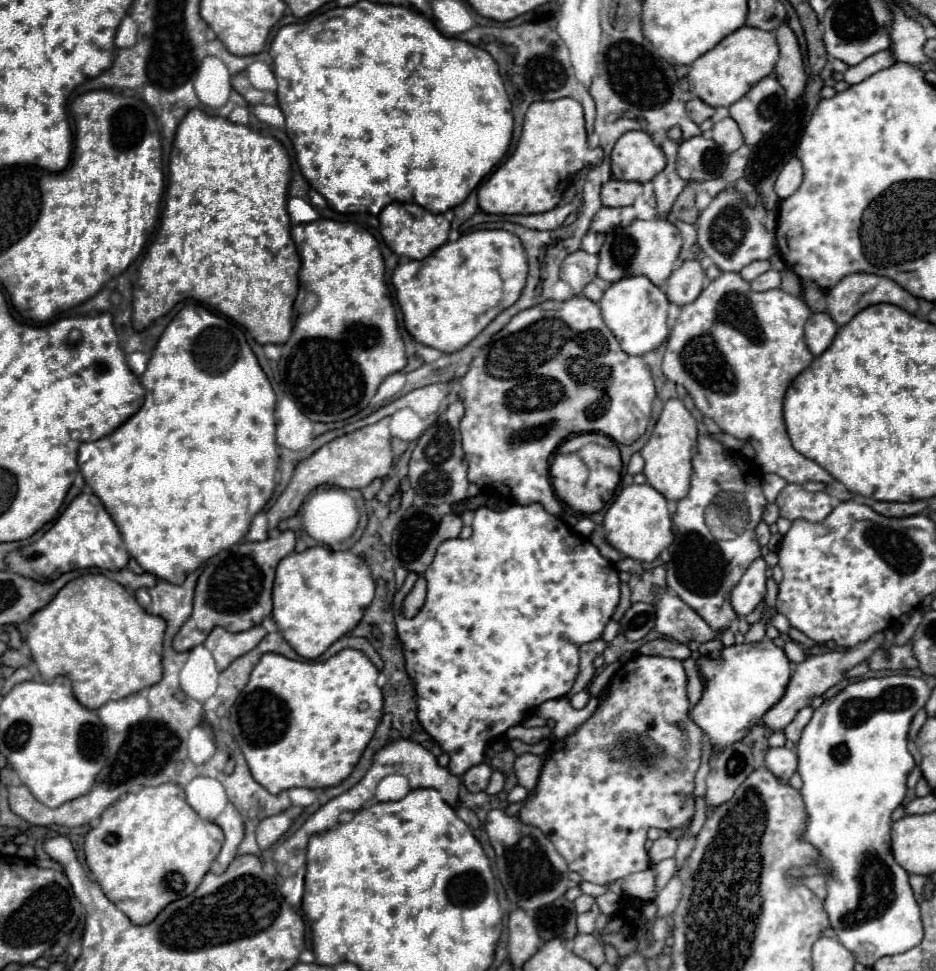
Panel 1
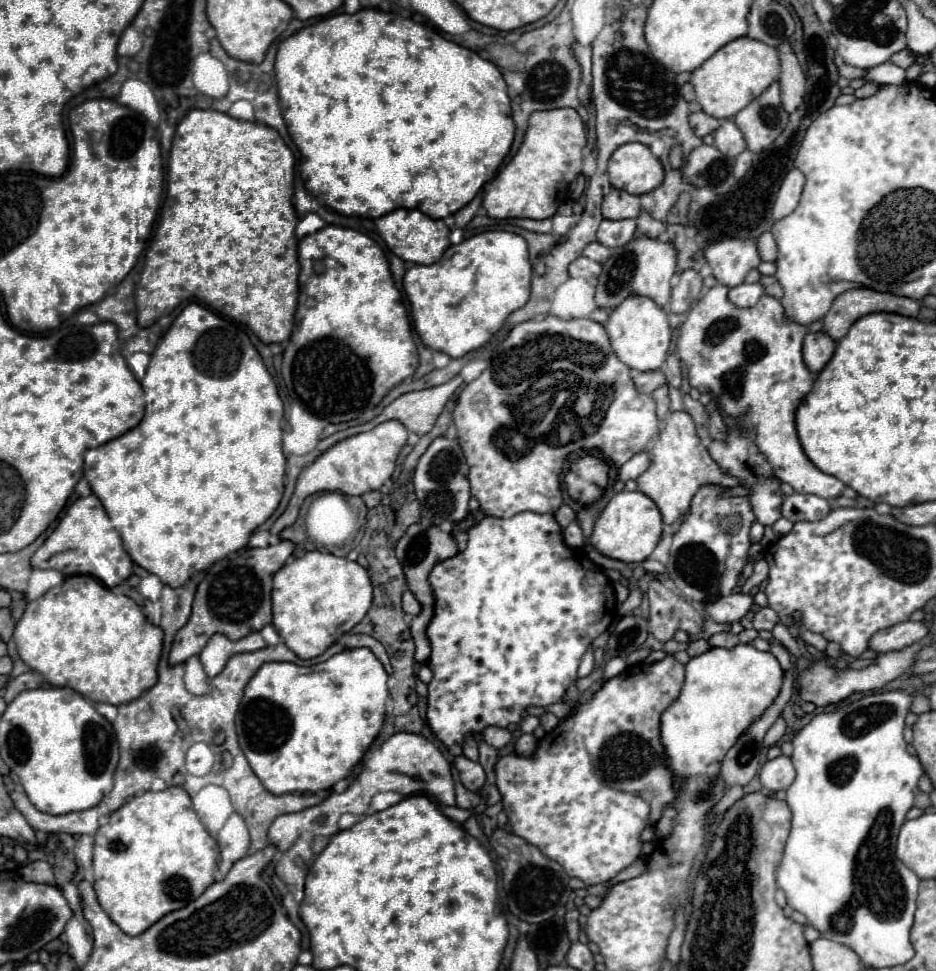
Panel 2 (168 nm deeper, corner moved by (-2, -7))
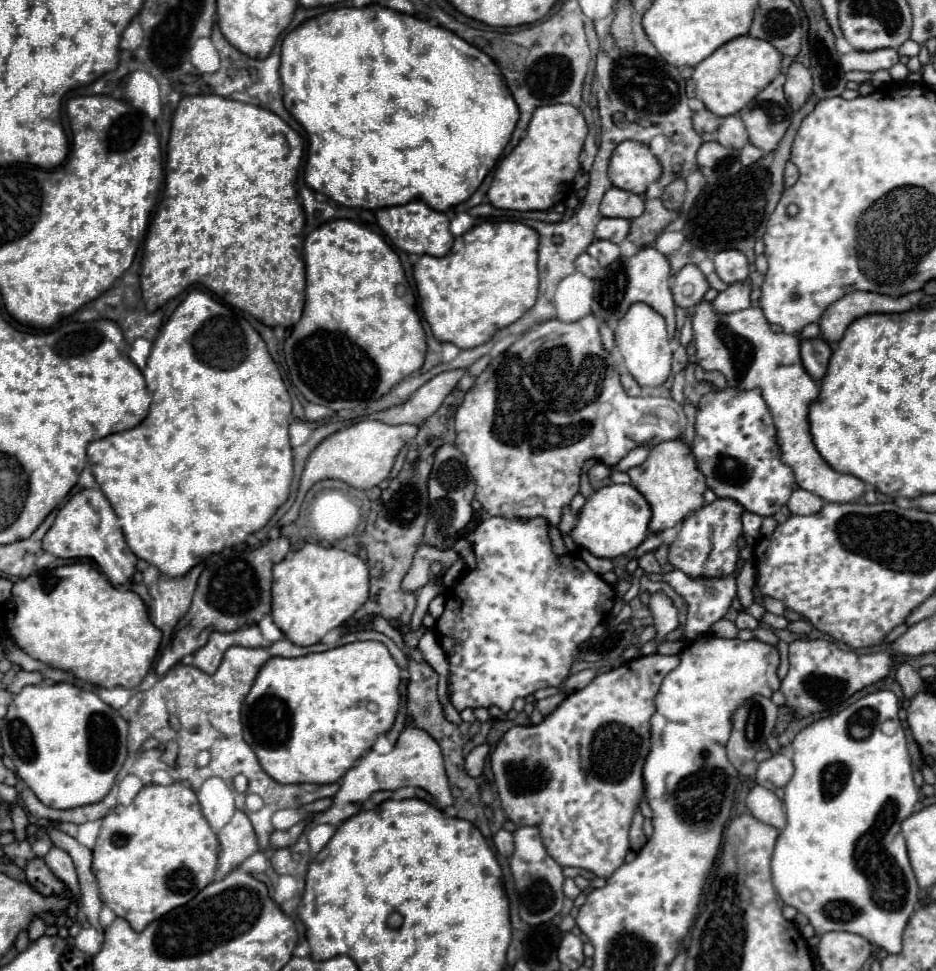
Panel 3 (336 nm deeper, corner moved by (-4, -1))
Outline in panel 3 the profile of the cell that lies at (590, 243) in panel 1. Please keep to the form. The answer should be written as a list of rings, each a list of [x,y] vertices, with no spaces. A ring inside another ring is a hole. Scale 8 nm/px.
[[[596,239],[596,241],[588,247],[588,253],[590,253],[594,259],[598,259],[602,267],[610,265],[612,261],[616,261],[616,259],[620,257],[620,249],[618,249],[616,243],[612,243],[612,241],[600,241],[600,239]]]

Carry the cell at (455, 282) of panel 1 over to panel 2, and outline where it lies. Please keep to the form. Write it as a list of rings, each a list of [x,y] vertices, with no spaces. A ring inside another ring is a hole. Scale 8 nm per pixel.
[[[484,231],[484,233],[478,233],[478,235],[470,237],[470,239],[464,239],[458,245],[450,245],[446,255],[440,261],[432,263],[432,265],[414,265],[414,267],[410,267],[406,271],[406,275],[404,275],[404,291],[406,291],[408,299],[410,299],[414,327],[418,331],[420,339],[424,341],[424,345],[428,345],[428,347],[432,347],[436,351],[442,351],[442,353],[446,353],[450,357],[464,357],[468,351],[474,351],[474,349],[482,347],[486,341],[490,341],[490,337],[504,325],[508,315],[528,303],[528,297],[530,297],[530,279],[532,279],[532,265],[530,265],[530,259],[528,259],[528,247],[526,247],[524,237],[520,237],[516,233],[510,233],[510,231]]]

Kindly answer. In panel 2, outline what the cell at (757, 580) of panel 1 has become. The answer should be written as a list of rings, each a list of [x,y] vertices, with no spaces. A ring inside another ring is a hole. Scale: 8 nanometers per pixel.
[[[732,593],[728,597],[718,597],[712,603],[704,605],[704,613],[716,623],[736,623],[752,607],[752,597],[744,593]]]

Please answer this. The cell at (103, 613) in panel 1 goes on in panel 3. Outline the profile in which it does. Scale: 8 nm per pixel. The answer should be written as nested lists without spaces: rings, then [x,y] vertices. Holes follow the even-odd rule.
[[[72,563],[48,569],[42,575],[30,575],[14,583],[12,597],[6,605],[6,631],[24,653],[52,669],[72,673],[80,681],[106,689],[138,687],[152,669],[162,639],[162,631],[150,621],[144,601],[131,589],[112,587],[94,563]]]

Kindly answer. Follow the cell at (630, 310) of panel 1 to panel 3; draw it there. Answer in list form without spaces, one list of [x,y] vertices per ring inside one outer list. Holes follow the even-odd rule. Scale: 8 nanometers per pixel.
[[[634,303],[624,313],[624,317],[616,325],[616,347],[620,349],[628,371],[634,379],[642,385],[660,387],[670,375],[670,361],[672,361],[672,345],[666,333],[666,321],[660,313],[656,313],[646,303]]]

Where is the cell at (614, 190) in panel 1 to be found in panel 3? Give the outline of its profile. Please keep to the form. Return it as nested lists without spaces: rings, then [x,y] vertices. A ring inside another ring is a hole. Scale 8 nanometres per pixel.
[[[610,187],[600,205],[600,213],[604,217],[634,219],[634,217],[640,217],[642,211],[644,211],[644,199],[636,193],[630,193],[618,187]]]

